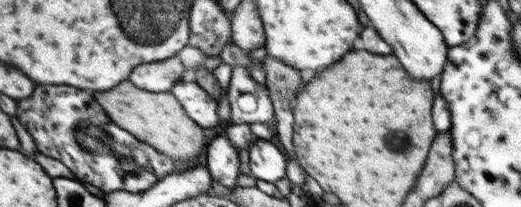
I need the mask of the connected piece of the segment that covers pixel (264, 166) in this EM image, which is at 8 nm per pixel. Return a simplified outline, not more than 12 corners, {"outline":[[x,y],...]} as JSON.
{"outline":[[256,139],[248,148],[255,179],[274,183],[287,163],[274,142]]}

